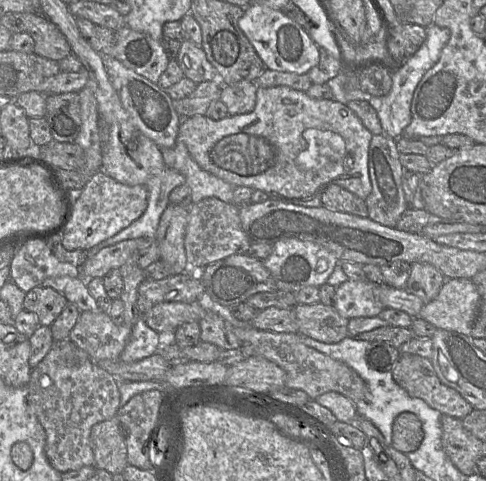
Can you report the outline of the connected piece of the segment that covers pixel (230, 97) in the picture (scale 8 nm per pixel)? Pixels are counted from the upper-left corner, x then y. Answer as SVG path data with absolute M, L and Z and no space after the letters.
M246 80L223 85L219 100L226 106L229 116L247 114L255 107L257 89L255 82Z

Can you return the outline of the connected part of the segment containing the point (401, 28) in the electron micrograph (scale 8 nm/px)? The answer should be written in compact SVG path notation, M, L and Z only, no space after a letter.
M399 24L393 27L387 47L395 63L402 63L415 54L426 36L426 28L418 25Z

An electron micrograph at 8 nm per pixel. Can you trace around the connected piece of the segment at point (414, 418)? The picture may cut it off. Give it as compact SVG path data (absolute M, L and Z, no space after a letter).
M413 412L400 413L392 425L391 445L407 454L416 451L424 439L421 419Z

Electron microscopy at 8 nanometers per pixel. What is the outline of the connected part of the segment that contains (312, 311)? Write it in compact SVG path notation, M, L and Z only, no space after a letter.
M296 304L292 308L298 334L323 343L338 343L348 336L349 320L340 316L334 306Z

